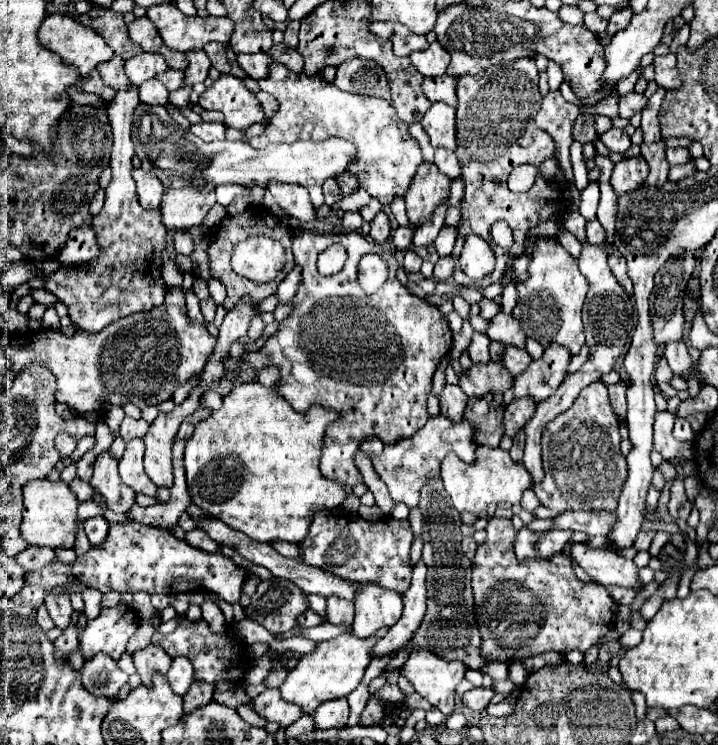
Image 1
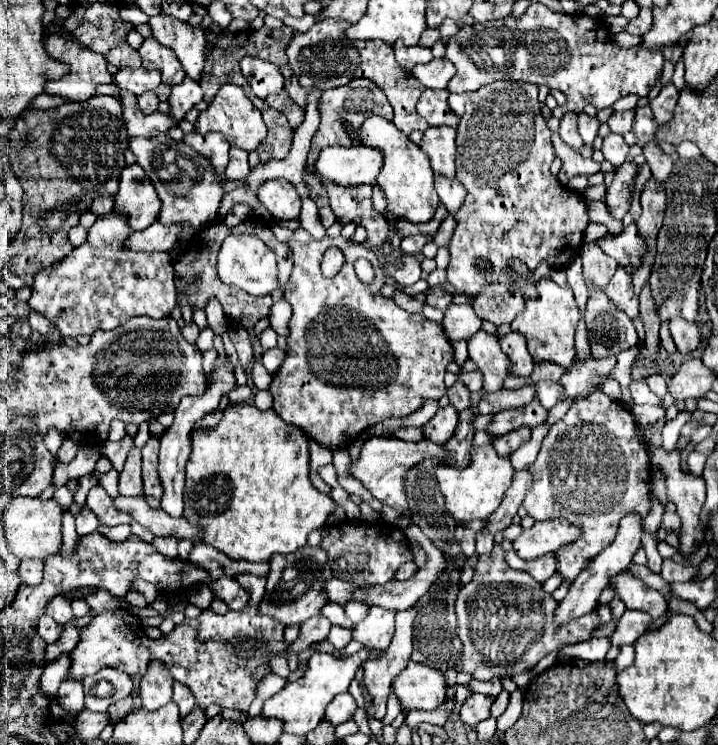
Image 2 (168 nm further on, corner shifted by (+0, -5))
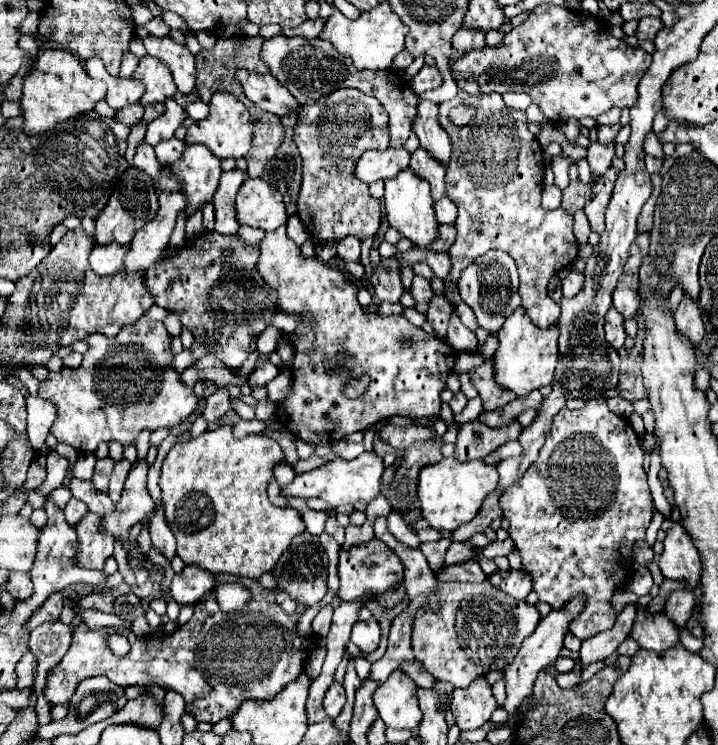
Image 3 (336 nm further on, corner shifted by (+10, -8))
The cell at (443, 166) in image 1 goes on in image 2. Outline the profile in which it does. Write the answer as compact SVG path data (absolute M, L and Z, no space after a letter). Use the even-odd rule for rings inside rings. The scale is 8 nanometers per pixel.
M436 177L436 191L440 197L440 203L448 209L448 213L456 213L466 197L466 189L458 183L458 179L454 181L444 181L444 177Z

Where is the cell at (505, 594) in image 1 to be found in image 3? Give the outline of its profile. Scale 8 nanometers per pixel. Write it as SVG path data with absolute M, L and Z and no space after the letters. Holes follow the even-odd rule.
M490 578L478 584L438 582L432 594L438 596L440 608L418 608L412 648L414 656L436 680L450 682L454 688L468 688L478 676L486 676L492 670L504 670L540 620L536 606L526 600L514 600L506 596L506 592L498 592L498 588L490 584Z

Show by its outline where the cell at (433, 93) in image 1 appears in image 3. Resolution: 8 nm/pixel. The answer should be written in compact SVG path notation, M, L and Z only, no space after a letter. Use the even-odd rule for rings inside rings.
M420 100L416 116L412 120L412 130L416 132L420 146L424 146L436 160L444 164L450 160L452 144L450 144L450 136L446 134L446 130L440 128L438 104L430 100Z

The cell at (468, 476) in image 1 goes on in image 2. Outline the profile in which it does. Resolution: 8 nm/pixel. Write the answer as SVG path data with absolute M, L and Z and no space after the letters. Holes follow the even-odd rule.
M494 445L474 447L470 453L470 465L466 469L456 469L450 465L436 467L436 479L440 491L444 495L446 511L460 523L470 523L474 519L486 519L500 507L500 499L504 497L506 489L512 485L514 469L510 465L510 457L504 459L496 453Z

